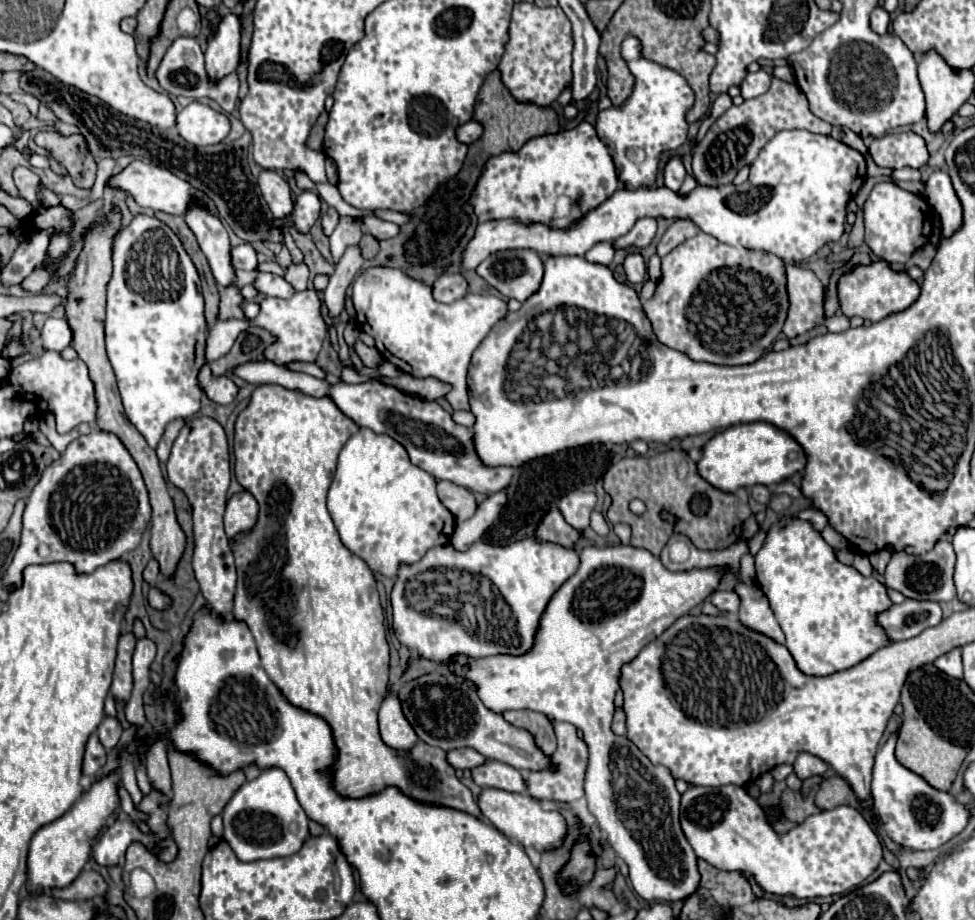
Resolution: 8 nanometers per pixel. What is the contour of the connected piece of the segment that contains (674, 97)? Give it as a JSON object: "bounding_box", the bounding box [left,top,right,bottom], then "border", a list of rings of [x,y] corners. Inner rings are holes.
{"bounding_box":[596,38,694,190],"border":[[[636,38],[624,40],[622,56],[636,76],[634,92],[620,108],[608,108],[598,114],[596,132],[600,140],[608,146],[610,156],[614,158],[620,182],[624,184],[624,188],[634,190],[640,186],[652,186],[658,170],[658,156],[666,150],[676,150],[688,140],[688,122],[684,114],[694,104],[694,92],[680,74],[642,58],[640,42]],[[632,148],[644,150],[644,160],[632,160],[628,156]]]}

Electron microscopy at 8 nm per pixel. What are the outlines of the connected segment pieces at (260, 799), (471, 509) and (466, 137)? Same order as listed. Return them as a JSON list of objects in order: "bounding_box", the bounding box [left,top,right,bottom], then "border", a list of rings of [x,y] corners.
[{"bounding_box":[224,768,308,862],"border":[[[280,768],[262,770],[258,778],[238,788],[224,812],[224,840],[242,862],[296,854],[308,836],[308,816],[296,800],[288,776]]]},{"bounding_box":[436,480,476,522],"border":[[[438,480],[436,488],[438,488],[438,498],[452,512],[456,522],[468,520],[476,512],[474,494],[468,488],[462,488],[448,480]]]},{"bounding_box":[456,120,482,144],"border":[[[470,120],[470,122],[462,124],[462,126],[456,130],[456,136],[458,136],[460,142],[472,144],[474,140],[478,140],[478,136],[482,136],[482,124],[478,124],[476,120]]]}]

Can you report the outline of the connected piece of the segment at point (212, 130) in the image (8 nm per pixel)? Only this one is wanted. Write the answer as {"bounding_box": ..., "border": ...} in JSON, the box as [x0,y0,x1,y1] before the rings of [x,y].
{"bounding_box":[176,102,230,146],"border":[[[190,102],[176,114],[176,132],[194,146],[222,142],[230,132],[230,122],[204,102]]]}

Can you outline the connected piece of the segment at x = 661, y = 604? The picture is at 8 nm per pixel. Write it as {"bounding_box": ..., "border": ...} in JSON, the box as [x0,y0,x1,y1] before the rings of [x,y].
{"bounding_box":[444,544,730,902],"border":[[[622,544],[604,548],[588,546],[580,552],[580,566],[576,574],[570,576],[570,580],[566,580],[566,584],[562,584],[562,588],[558,588],[558,592],[554,592],[550,598],[550,604],[546,606],[534,636],[534,648],[530,648],[526,656],[502,654],[486,656],[482,660],[466,660],[466,656],[454,656],[454,660],[444,662],[444,666],[450,668],[458,682],[474,682],[480,700],[492,712],[504,714],[506,710],[534,710],[546,714],[556,722],[570,722],[582,730],[590,750],[584,784],[588,810],[606,832],[608,842],[614,846],[616,854],[628,864],[634,892],[648,902],[684,900],[696,890],[700,874],[696,868],[696,854],[680,830],[680,792],[674,786],[670,770],[664,766],[654,766],[626,736],[614,736],[610,730],[614,696],[620,688],[620,666],[630,662],[648,642],[658,638],[680,616],[702,604],[718,588],[726,572],[730,572],[728,566],[672,572],[660,562],[660,558],[642,548]]]}

